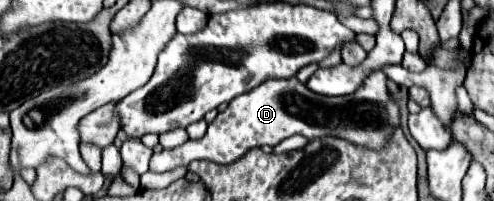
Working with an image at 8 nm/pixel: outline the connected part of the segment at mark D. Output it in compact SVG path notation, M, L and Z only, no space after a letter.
M373 71L363 85L349 97L319 97L309 91L297 77L291 79L271 79L241 93L229 101L227 109L219 113L203 139L187 141L175 149L163 149L155 153L149 161L149 171L165 173L179 165L189 165L195 159L205 159L213 163L233 163L243 157L253 147L271 145L299 133L307 139L317 137L343 137L357 145L369 149L381 149L387 143L387 135L399 125L399 105L387 91L387 75L383 71Z

